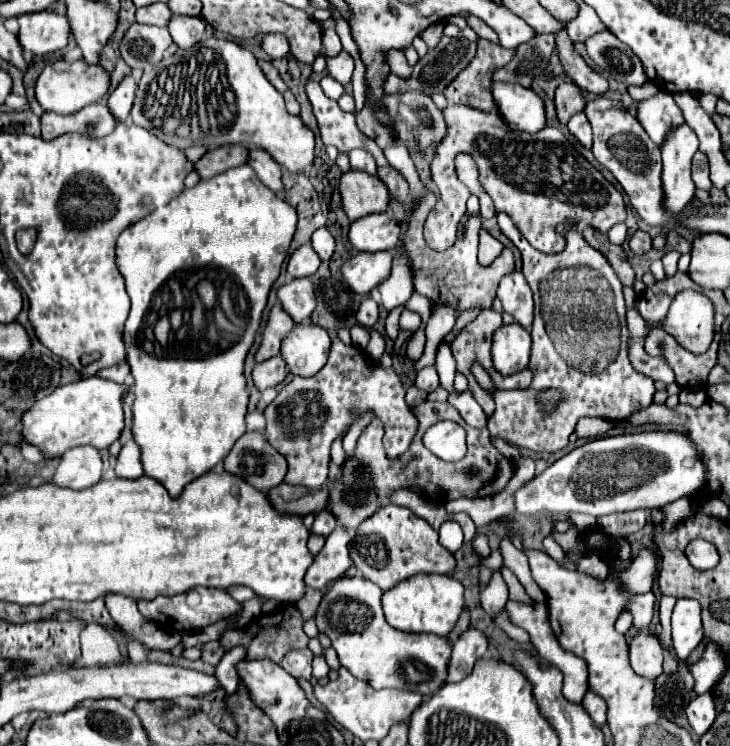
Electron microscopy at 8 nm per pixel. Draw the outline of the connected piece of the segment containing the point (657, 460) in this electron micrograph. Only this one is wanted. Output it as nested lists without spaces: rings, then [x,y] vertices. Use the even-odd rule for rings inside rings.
[[[640,431],[640,433],[624,433],[614,437],[594,439],[582,447],[576,447],[562,459],[558,459],[544,473],[536,475],[522,489],[514,493],[516,511],[522,515],[532,515],[536,511],[552,511],[560,515],[586,513],[592,517],[610,515],[618,511],[632,509],[662,509],[676,499],[692,499],[700,497],[700,491],[706,487],[708,467],[704,457],[696,449],[696,443],[680,431]]]

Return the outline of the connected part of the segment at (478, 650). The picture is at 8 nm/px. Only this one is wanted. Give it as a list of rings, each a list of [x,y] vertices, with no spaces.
[[[468,629],[460,641],[454,643],[452,655],[448,661],[448,679],[446,683],[462,681],[474,667],[476,659],[484,657],[488,651],[488,639],[478,629]]]

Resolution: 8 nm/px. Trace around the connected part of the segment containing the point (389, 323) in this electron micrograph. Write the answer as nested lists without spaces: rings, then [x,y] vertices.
[[[404,305],[392,309],[392,311],[388,313],[388,317],[386,317],[386,335],[388,335],[390,339],[396,339],[396,337],[398,337],[398,317],[400,317],[402,311],[404,311]]]

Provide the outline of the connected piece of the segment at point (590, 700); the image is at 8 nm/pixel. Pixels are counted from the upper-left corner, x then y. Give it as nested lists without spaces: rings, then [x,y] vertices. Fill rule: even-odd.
[[[594,689],[586,691],[582,705],[592,715],[592,719],[598,723],[598,727],[602,727],[606,723],[606,701]]]

